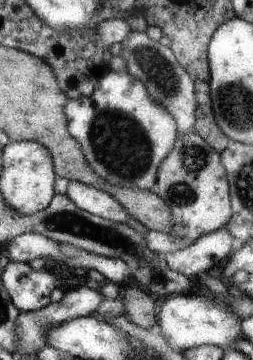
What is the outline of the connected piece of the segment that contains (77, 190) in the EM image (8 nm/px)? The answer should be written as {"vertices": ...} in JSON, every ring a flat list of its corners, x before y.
{"vertices":[[71,180,66,197,82,211,89,214,125,224,127,211,109,193,92,186]]}

